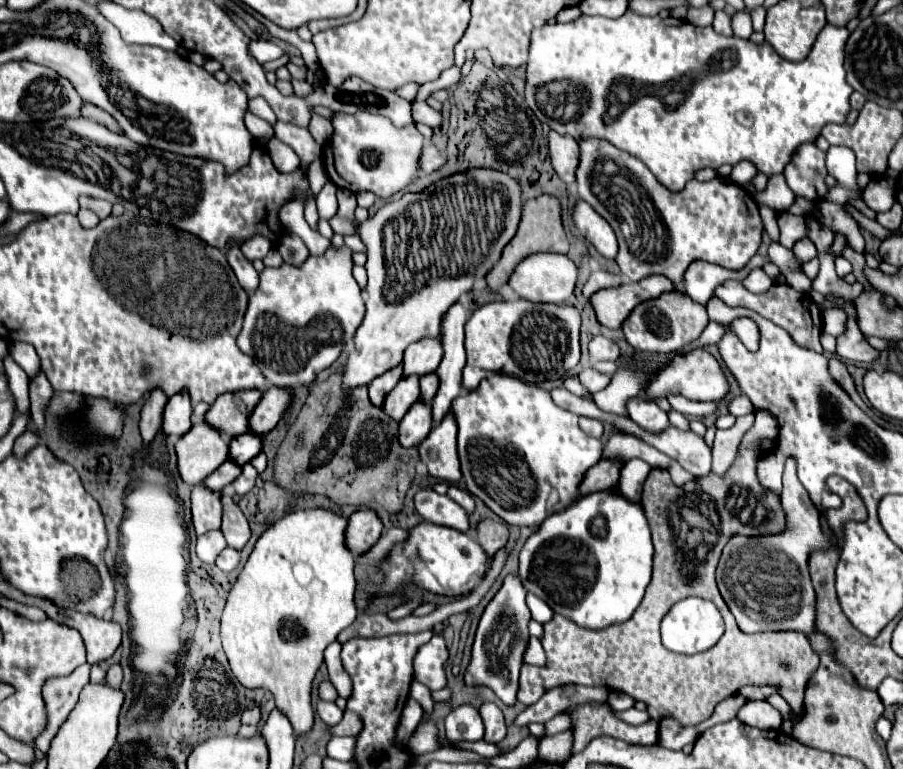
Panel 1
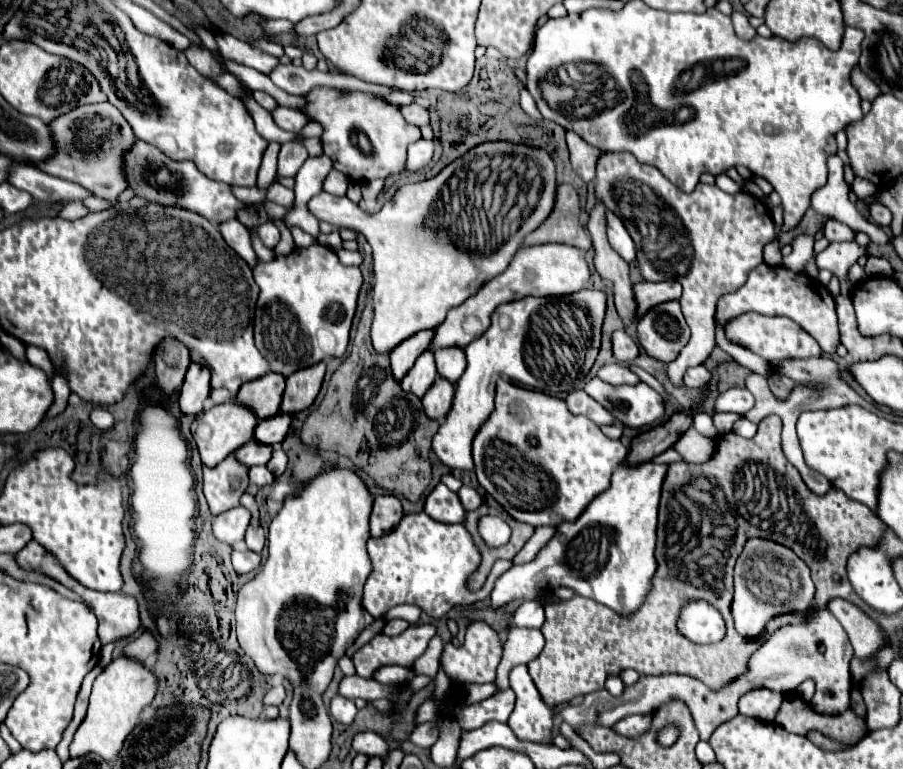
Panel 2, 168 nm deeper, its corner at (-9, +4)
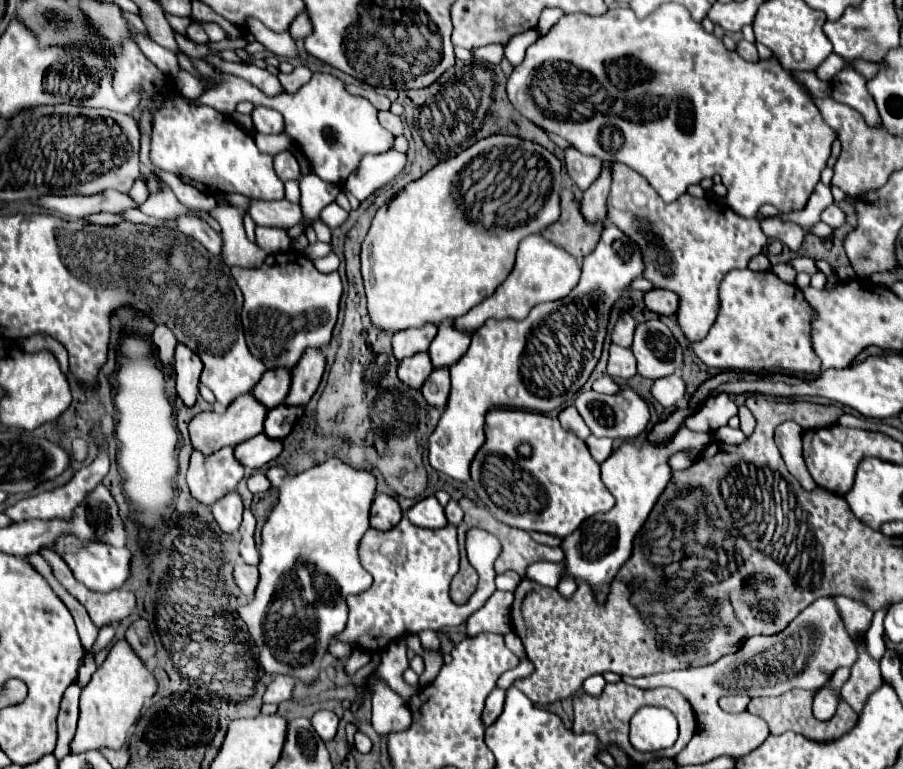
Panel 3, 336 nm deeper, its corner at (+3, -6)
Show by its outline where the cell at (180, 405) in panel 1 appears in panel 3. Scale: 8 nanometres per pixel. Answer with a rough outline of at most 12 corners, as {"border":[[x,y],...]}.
{"border":[[186,345],[174,357],[178,401],[198,399],[200,357]]}

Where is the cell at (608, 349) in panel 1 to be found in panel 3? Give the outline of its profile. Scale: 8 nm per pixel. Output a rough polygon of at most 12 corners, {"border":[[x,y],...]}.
{"border":[[610,345],[608,375],[636,375],[630,349]]}

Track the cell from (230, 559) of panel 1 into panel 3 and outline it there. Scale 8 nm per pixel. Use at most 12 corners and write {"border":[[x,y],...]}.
{"border":[[236,565],[234,581],[250,599],[258,583],[258,569]]}

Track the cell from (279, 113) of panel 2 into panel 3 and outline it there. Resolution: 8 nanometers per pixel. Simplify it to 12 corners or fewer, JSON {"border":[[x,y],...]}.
{"border":[[254,107],[252,121],[258,133],[284,133],[284,119],[278,111]]}

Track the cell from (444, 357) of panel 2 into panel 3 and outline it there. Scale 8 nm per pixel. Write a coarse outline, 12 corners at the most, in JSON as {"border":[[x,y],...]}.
{"border":[[438,327],[428,355],[434,367],[452,367],[468,349],[470,335]]}

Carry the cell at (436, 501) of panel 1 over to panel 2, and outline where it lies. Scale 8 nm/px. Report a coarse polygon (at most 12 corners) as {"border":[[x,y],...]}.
{"border":[[444,483],[424,511],[440,523],[464,523],[466,511]]}

